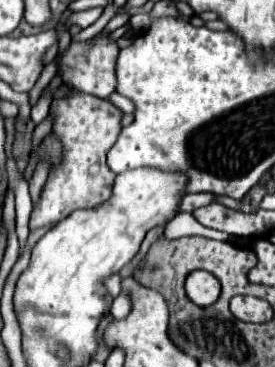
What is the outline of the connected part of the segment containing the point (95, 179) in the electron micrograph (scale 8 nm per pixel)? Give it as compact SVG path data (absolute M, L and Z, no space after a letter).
M68 83L64 85L68 89L68 95L54 99L50 105L50 115L54 117L52 133L62 143L62 155L58 167L50 171L40 199L30 213L30 231L50 227L76 209L96 207L112 197L116 175L106 165L106 153L118 139L122 111L110 105L106 99L82 93Z

